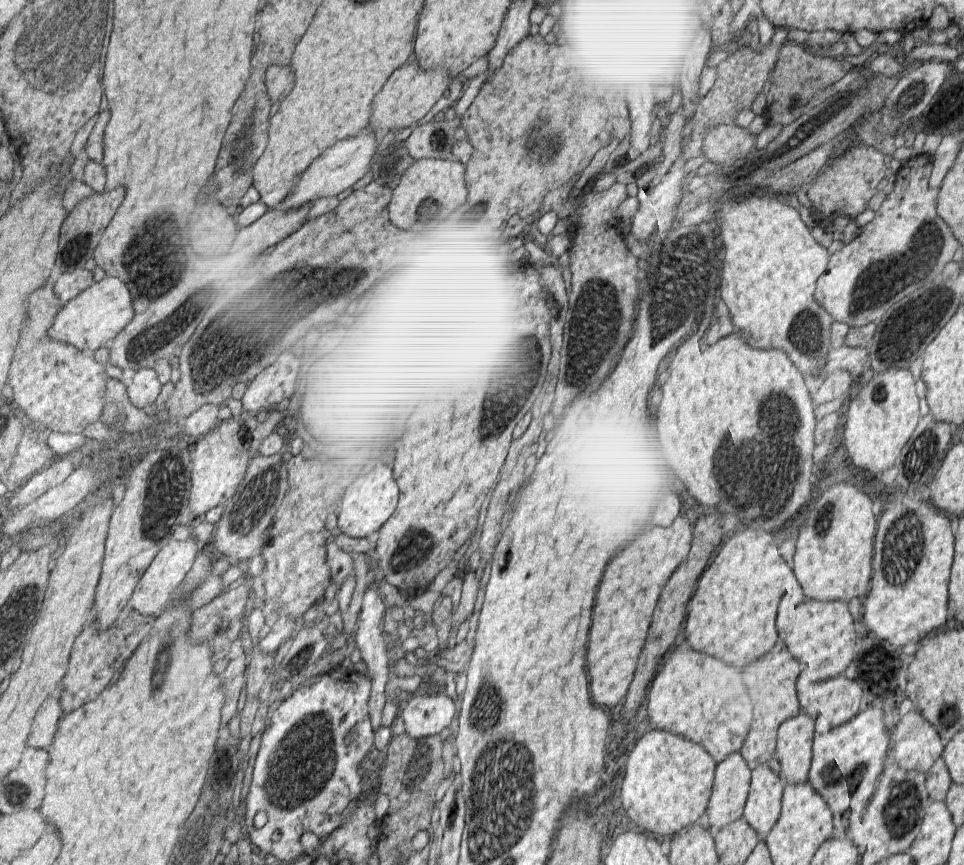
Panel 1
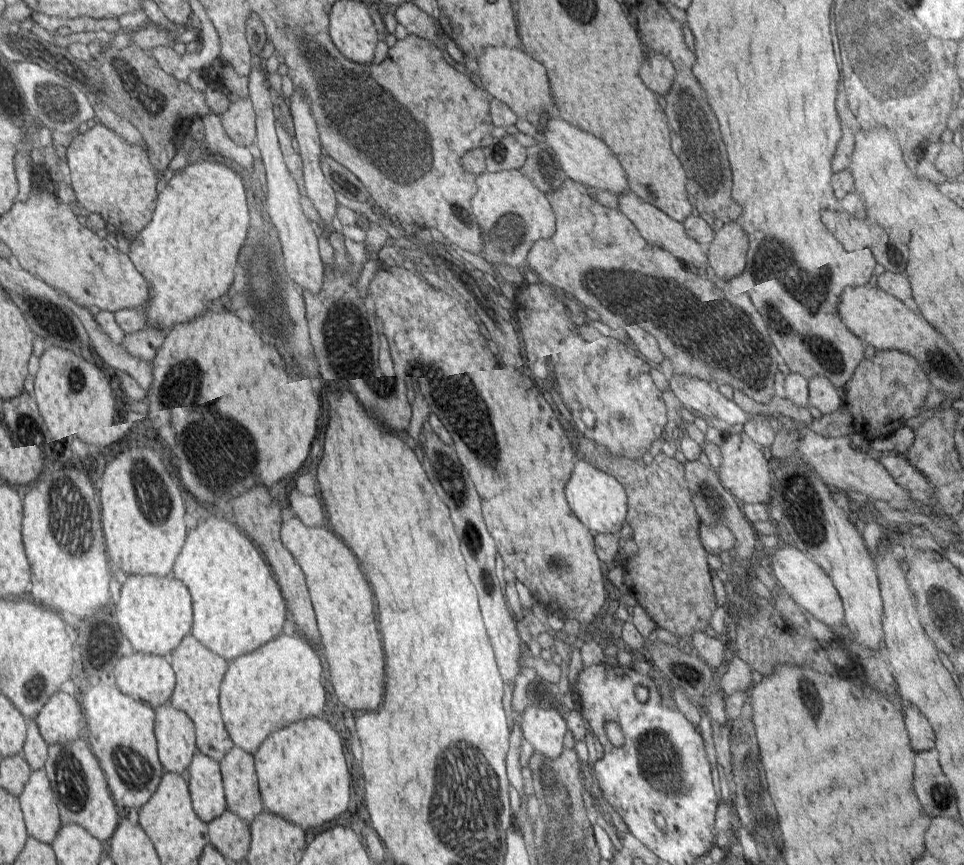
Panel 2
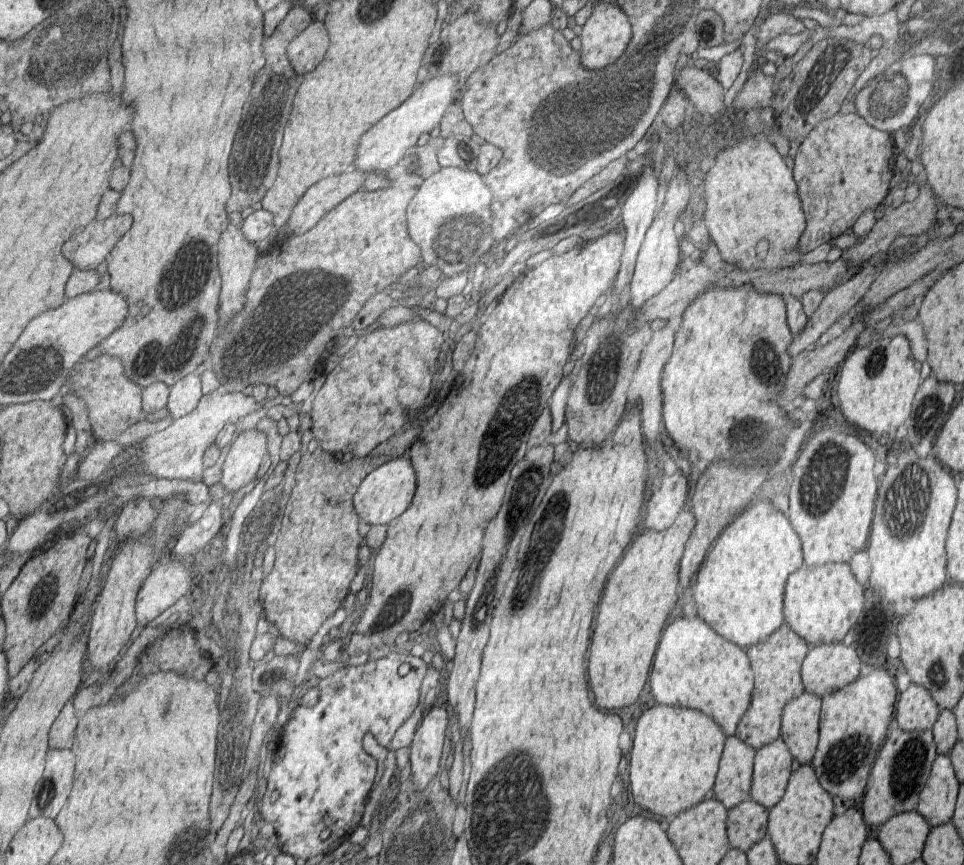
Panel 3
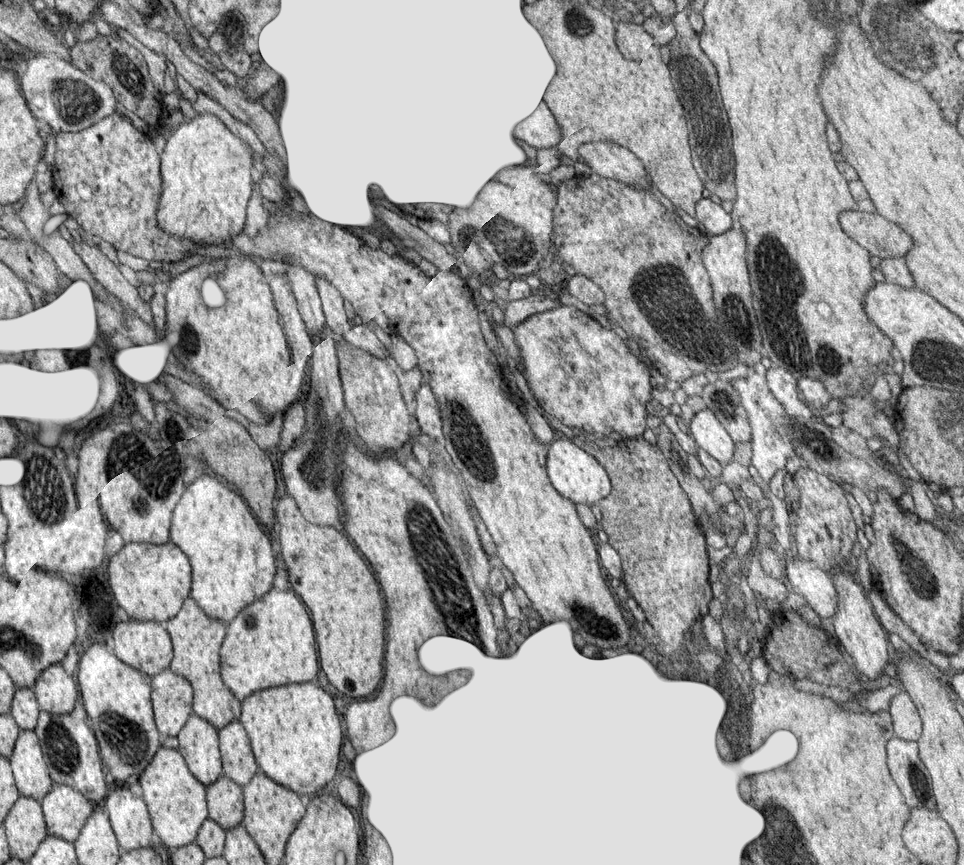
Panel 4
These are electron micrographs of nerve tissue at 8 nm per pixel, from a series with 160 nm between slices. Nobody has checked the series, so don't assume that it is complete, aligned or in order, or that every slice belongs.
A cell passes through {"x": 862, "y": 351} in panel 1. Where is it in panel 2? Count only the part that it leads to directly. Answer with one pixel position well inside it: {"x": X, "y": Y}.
{"x": 144, "y": 346}

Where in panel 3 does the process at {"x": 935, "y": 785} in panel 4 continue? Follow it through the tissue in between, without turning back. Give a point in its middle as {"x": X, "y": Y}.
{"x": 16, "y": 761}

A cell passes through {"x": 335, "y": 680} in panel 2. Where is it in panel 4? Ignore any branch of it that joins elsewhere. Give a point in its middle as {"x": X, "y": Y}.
{"x": 325, "y": 568}

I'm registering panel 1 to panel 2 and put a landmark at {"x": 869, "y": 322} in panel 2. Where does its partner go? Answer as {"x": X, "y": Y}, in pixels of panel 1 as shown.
{"x": 102, "y": 316}

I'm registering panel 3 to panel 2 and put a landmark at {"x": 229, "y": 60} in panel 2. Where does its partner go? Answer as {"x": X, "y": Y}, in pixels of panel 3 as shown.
{"x": 723, "y": 57}

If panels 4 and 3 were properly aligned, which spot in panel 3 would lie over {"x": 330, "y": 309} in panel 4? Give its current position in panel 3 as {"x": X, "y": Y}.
{"x": 623, "y": 301}

